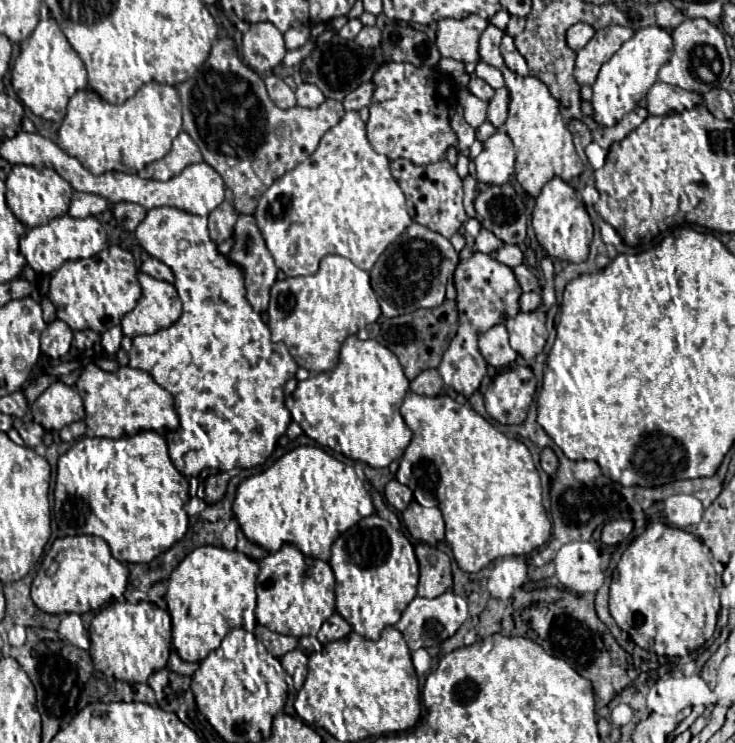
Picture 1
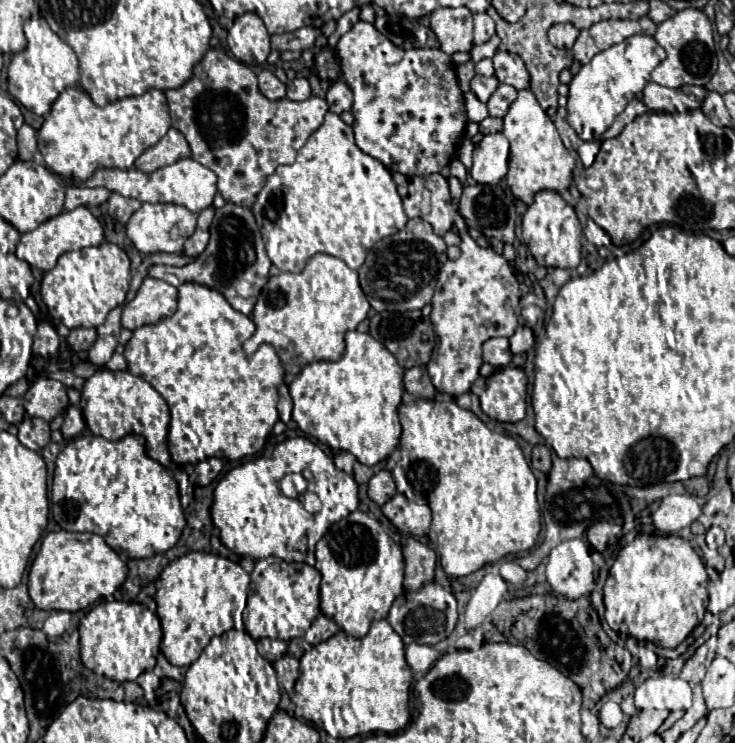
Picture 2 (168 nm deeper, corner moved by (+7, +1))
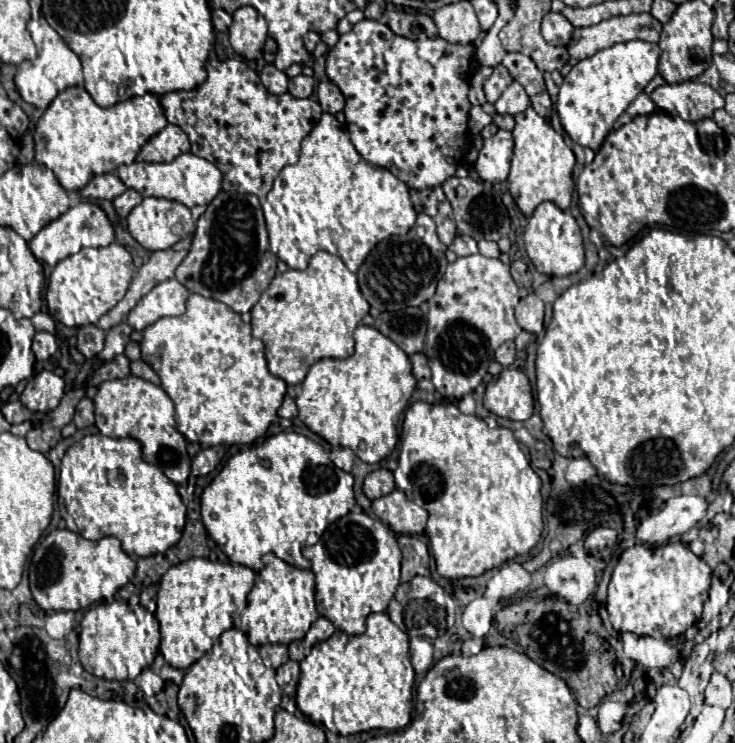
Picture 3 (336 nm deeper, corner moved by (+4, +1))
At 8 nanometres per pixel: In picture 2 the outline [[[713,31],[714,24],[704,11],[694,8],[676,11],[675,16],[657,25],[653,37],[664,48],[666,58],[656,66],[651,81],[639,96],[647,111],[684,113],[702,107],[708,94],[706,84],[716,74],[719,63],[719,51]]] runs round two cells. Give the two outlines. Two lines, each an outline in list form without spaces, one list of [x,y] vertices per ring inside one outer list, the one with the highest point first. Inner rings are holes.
[[[694,8],[676,11],[675,16],[657,25],[653,37],[664,48],[666,58],[652,72],[651,81],[674,89],[687,85],[706,87],[712,76],[716,74],[719,63],[719,51],[713,31],[714,24],[704,11]]]
[[[650,81],[639,97],[647,111],[684,113],[701,108],[707,94],[707,88],[702,86],[687,85],[674,89]]]

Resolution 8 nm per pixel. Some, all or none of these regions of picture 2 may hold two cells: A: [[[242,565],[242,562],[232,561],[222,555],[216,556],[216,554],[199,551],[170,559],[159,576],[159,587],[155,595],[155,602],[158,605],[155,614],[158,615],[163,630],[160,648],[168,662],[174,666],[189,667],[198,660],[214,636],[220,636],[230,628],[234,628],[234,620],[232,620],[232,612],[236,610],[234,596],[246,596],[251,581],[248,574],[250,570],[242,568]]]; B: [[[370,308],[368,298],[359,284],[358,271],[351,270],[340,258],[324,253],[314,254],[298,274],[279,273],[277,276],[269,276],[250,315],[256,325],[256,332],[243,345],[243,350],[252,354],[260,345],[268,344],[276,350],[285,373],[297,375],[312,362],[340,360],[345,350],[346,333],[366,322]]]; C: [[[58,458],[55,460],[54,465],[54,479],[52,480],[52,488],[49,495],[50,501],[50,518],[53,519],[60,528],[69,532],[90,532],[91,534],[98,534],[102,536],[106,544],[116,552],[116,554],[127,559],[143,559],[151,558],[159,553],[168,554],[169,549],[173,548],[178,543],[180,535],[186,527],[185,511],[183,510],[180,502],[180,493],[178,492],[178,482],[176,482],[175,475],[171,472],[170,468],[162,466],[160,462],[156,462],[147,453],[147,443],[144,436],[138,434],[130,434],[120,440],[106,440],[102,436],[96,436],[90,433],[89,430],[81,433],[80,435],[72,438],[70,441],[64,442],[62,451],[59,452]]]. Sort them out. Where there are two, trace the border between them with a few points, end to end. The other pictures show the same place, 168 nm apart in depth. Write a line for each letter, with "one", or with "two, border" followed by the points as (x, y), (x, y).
A: one
B: one
C: one

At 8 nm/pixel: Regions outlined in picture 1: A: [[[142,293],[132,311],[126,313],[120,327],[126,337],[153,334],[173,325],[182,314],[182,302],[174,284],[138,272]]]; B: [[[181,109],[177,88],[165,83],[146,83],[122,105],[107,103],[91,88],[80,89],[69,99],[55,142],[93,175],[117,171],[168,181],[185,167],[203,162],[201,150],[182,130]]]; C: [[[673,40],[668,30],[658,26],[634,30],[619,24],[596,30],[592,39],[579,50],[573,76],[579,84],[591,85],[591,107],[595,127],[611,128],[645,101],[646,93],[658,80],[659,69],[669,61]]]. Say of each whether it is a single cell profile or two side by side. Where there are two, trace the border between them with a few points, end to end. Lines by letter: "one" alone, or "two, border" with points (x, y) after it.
A: one
B: two, border (182, 130), (172, 140), (170, 149), (162, 157), (152, 160), (137, 173)
C: two, border (636, 30), (600, 67), (592, 85)

